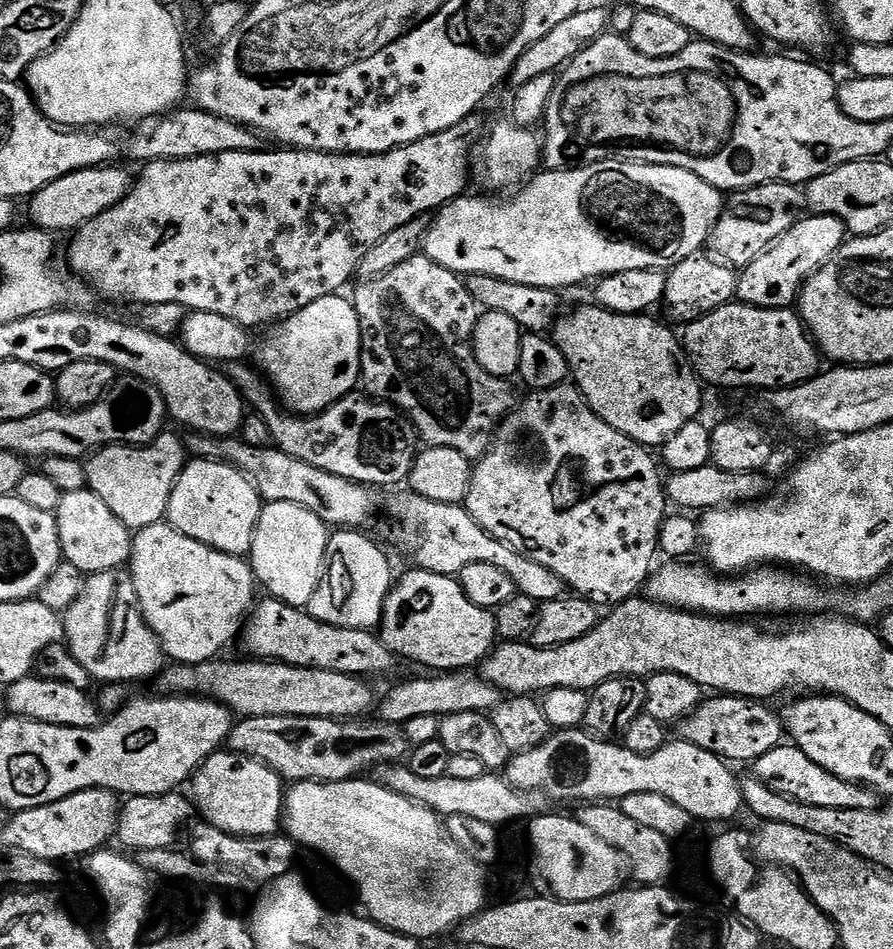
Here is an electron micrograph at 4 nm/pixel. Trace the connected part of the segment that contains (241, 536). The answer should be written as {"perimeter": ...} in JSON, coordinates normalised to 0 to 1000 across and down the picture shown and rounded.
{"perimeter":[[[215,483],[202,496],[188,530],[187,551],[208,567],[226,571],[259,586],[277,587],[282,580],[293,528],[286,512],[256,489],[246,485]]]}

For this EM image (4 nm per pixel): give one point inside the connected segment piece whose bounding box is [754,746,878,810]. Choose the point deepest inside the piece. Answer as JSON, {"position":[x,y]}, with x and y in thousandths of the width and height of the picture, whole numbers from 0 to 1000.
{"position":[881,812]}

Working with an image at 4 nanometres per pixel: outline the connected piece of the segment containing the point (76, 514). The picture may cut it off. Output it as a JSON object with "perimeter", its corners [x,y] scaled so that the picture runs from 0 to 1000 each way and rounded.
{"perimeter":[[[100,514],[73,518],[60,542],[67,567],[67,585],[75,593],[87,596],[95,605],[138,600],[148,588],[149,557],[142,556],[128,543],[123,533]]]}

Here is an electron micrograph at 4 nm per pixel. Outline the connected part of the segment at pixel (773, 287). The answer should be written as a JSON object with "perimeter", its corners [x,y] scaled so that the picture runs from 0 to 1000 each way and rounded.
{"perimeter":[[[901,227],[859,266],[831,283],[824,307],[828,319],[845,325],[887,325],[904,295],[934,272],[946,252],[947,241],[938,229]]]}

